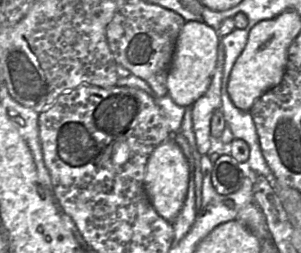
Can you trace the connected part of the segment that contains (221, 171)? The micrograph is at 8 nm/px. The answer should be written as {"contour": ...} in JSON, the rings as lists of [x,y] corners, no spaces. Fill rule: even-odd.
{"contour":[[[222,154],[213,163],[211,180],[218,194],[229,195],[238,191],[243,178],[239,163],[230,155]]]}

